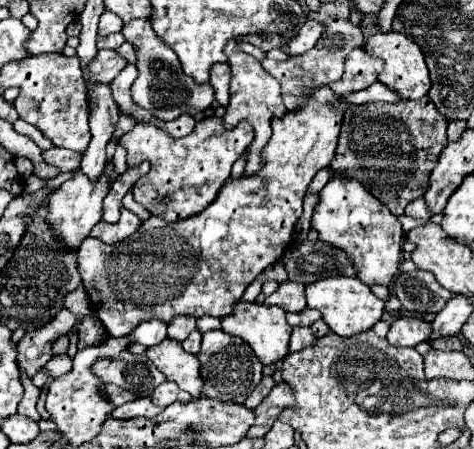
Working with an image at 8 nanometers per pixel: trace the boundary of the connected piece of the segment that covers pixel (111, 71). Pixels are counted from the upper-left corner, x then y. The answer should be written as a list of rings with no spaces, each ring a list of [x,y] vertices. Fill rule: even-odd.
[[[98,51],[86,67],[86,79],[94,83],[112,83],[112,79],[126,67],[126,61],[116,51]]]

